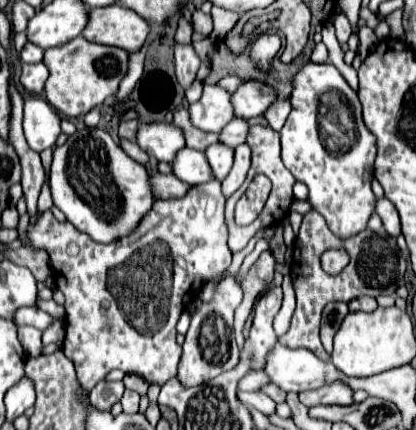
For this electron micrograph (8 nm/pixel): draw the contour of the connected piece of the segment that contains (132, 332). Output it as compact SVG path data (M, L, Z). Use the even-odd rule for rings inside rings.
M207 181L193 185L179 199L155 201L139 225L119 241L97 243L87 233L75 229L69 221L59 223L49 211L45 211L35 225L27 227L27 241L33 249L45 249L49 253L55 285L65 295L67 335L63 341L63 351L75 363L77 379L83 389L91 391L97 381L105 379L107 373L115 369L123 373L137 373L149 385L165 385L169 379L177 377L181 347L175 341L175 323L179 313L193 301L193 293L197 297L205 279L215 277L231 265L233 253L227 247L223 211L225 197L221 193L221 183ZM123 309L129 309L129 319L125 317Z

